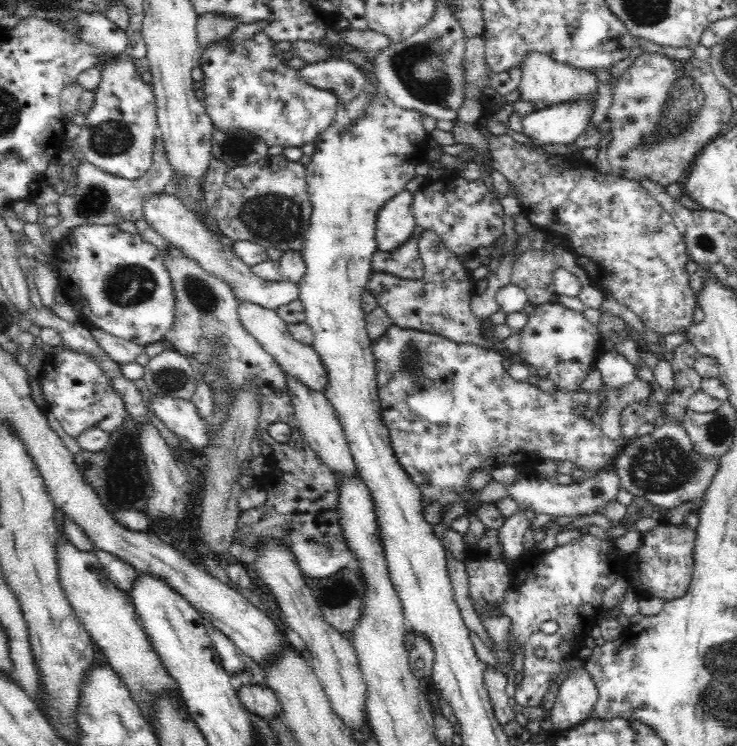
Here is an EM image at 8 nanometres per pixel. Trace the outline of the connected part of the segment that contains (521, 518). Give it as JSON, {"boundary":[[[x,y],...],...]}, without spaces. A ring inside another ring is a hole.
{"boundary":[[[524,510],[505,518],[504,524],[500,527],[498,535],[499,543],[502,545],[503,554],[512,560],[519,560],[524,554],[524,534],[530,527],[530,522],[524,515]]]}

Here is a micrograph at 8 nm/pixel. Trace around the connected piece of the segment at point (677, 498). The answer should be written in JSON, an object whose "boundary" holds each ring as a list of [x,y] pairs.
{"boundary":[[[668,422],[650,434],[623,443],[612,470],[618,474],[621,488],[634,497],[644,497],[665,512],[682,502],[701,499],[716,474],[719,458],[700,457],[692,450],[682,422]]]}

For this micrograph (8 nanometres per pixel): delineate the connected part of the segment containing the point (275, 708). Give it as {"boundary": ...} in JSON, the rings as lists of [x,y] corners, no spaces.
{"boundary":[[[236,685],[236,689],[237,697],[246,711],[264,718],[264,720],[279,718],[282,714],[282,707],[280,707],[276,695],[268,687]]]}

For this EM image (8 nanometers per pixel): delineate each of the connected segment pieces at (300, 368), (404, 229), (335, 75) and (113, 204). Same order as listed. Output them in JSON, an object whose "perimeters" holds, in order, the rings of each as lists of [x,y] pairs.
{"perimeters":[[[[245,300],[238,301],[238,317],[244,329],[262,345],[262,348],[281,366],[285,374],[302,381],[302,384],[308,385],[310,389],[316,389],[319,393],[323,392],[328,376],[320,355],[309,345],[294,340],[289,333],[289,325],[279,318],[275,310],[268,310]]],[[[404,189],[380,208],[375,231],[377,250],[398,250],[412,237],[416,223],[412,203],[413,193]]],[[[332,59],[314,64],[305,64],[296,75],[315,88],[336,94],[340,103],[346,103],[360,96],[365,90],[368,74],[354,63]]],[[[160,133],[155,136],[154,152],[153,152],[153,164],[148,170],[147,174],[144,174],[144,177],[140,177],[136,180],[126,180],[125,178],[114,177],[104,173],[100,168],[93,166],[90,162],[87,162],[85,159],[80,162],[77,171],[77,185],[75,187],[74,195],[65,195],[63,194],[58,198],[58,209],[59,209],[59,218],[60,223],[56,228],[52,228],[52,236],[56,236],[55,240],[58,238],[68,238],[72,228],[78,228],[78,226],[84,226],[84,224],[98,224],[99,226],[118,226],[120,222],[133,222],[136,223],[137,220],[140,220],[144,216],[144,202],[148,196],[152,194],[162,194],[164,193],[164,186],[168,184],[170,177],[173,176],[173,170],[169,165],[168,158],[166,156],[165,148],[163,146],[164,140]]]]}

